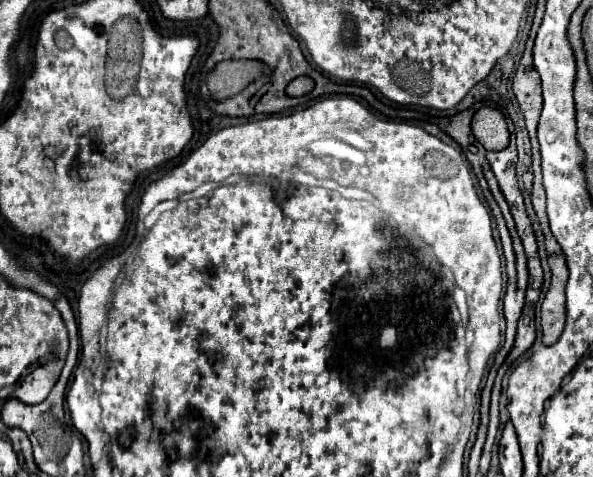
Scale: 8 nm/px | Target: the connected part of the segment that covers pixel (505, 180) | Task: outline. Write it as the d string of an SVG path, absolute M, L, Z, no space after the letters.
M512 143L512 145L508 145L506 149L502 149L498 153L490 153L490 155L486 155L486 159L492 165L492 171L494 171L496 179L498 179L498 185L500 185L500 189L502 189L508 205L510 205L510 211L512 211L512 215L516 219L518 233L520 235L534 235L532 223L530 223L528 213L524 209L522 193L520 193L518 181L516 181L516 169L514 169L514 165L518 161L516 145Z

